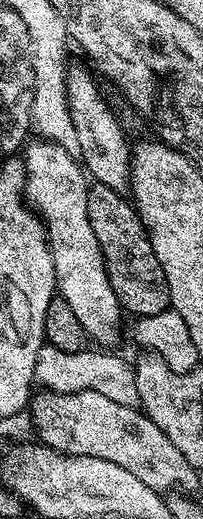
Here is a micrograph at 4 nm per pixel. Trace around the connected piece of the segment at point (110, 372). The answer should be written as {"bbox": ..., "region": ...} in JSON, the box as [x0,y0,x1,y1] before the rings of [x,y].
{"bbox":[35,344,139,406],"region":[[[45,344],[35,360],[35,382],[38,387],[53,390],[56,394],[78,394],[84,390],[94,390],[102,396],[115,400],[115,404],[137,406],[139,388],[135,386],[133,362],[124,362],[119,355],[105,348],[86,348],[79,352],[63,352],[59,348]]]}

